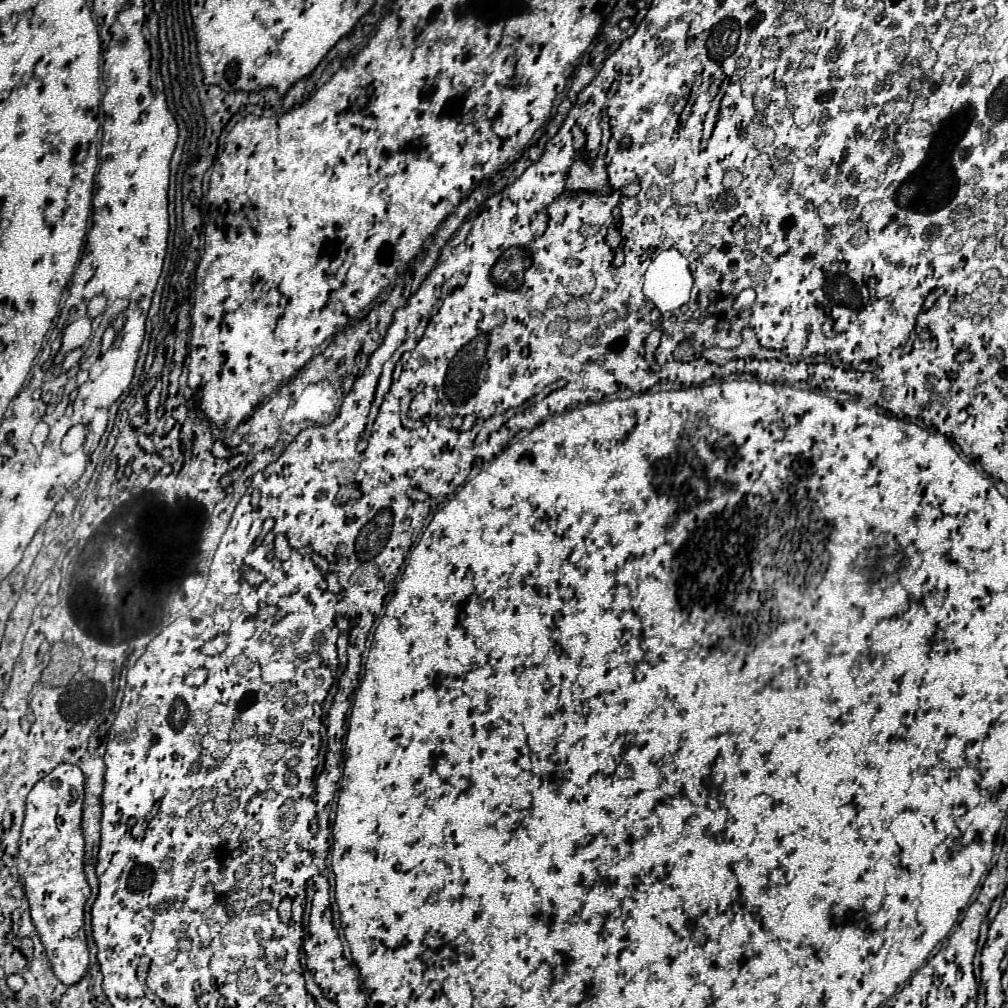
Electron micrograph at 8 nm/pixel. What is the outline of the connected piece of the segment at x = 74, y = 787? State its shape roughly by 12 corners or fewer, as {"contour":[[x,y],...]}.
{"contour":[[83,772],[29,792],[23,886],[53,972],[89,968]]}

